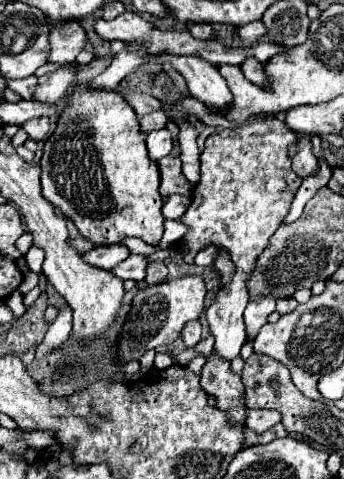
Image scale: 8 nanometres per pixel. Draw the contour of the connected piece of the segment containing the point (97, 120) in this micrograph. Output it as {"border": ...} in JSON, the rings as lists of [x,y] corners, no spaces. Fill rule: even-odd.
{"border":[[[79,85],[73,91],[71,101],[59,117],[55,133],[45,141],[41,165],[43,197],[59,207],[69,217],[79,233],[93,245],[115,245],[95,241],[123,241],[127,237],[139,237],[149,245],[157,245],[163,237],[165,217],[161,213],[163,199],[159,195],[161,173],[159,165],[147,155],[145,137],[139,131],[139,119],[133,107],[115,91],[93,91],[87,85]]]}

